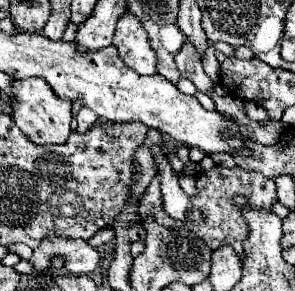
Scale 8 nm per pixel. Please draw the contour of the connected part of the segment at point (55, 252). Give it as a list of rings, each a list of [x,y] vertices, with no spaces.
[[[50,236],[34,250],[30,262],[36,270],[46,270],[52,264],[52,256],[62,256],[64,268],[72,274],[88,274],[98,266],[98,252],[84,240],[60,240],[60,236]]]

